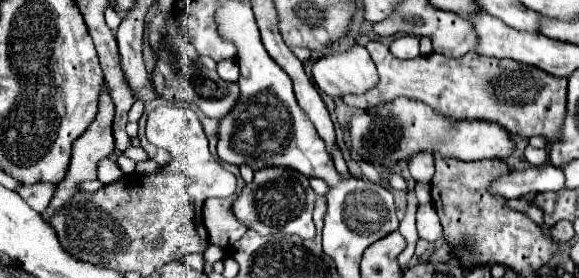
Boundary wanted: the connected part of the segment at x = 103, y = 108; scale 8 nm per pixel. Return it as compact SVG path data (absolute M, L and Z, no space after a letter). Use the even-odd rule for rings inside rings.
M103 88L99 114L97 114L95 122L89 126L87 134L83 134L83 136L79 136L79 138L75 140L73 156L71 156L71 164L69 164L69 172L67 172L65 180L57 186L55 196L53 196L53 200L49 202L47 210L41 214L45 222L51 222L53 214L55 214L59 208L63 208L63 206L65 206L65 204L67 204L67 202L69 202L69 200L77 194L77 192L81 192L81 188L79 188L79 186L81 186L83 182L87 182L87 180L97 180L97 164L99 164L99 160L107 158L107 156L115 150L115 138L113 138L113 128L111 128L113 112L115 112L115 108L111 106L111 98L109 98L109 94L107 94L107 88Z

